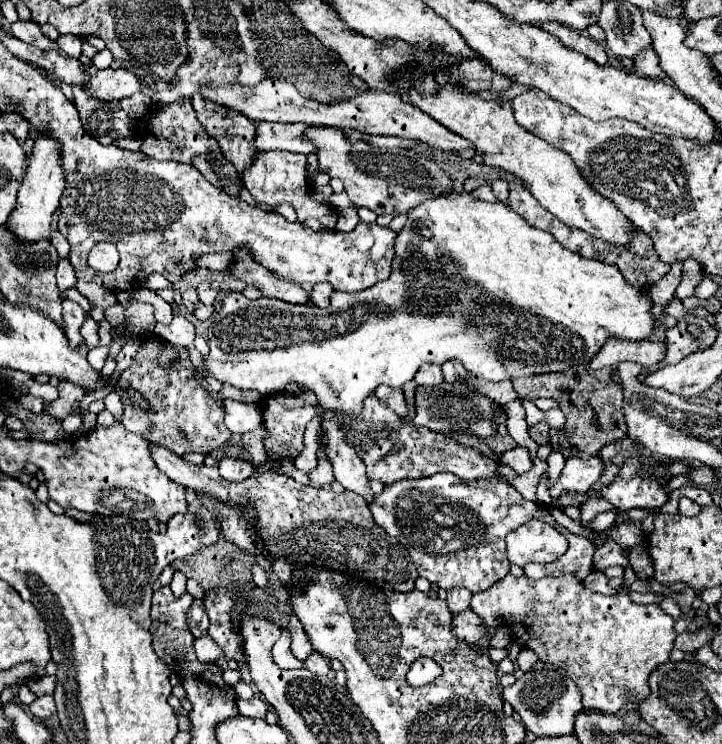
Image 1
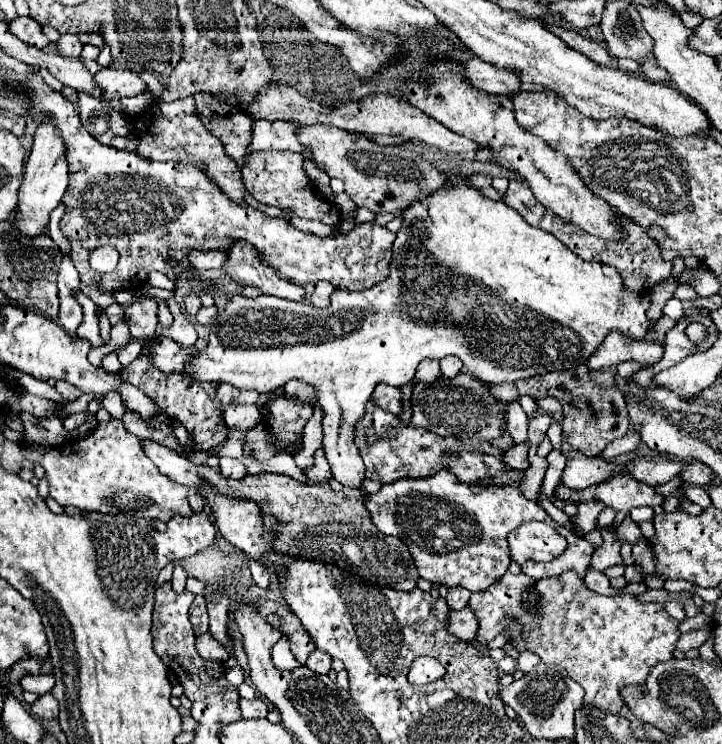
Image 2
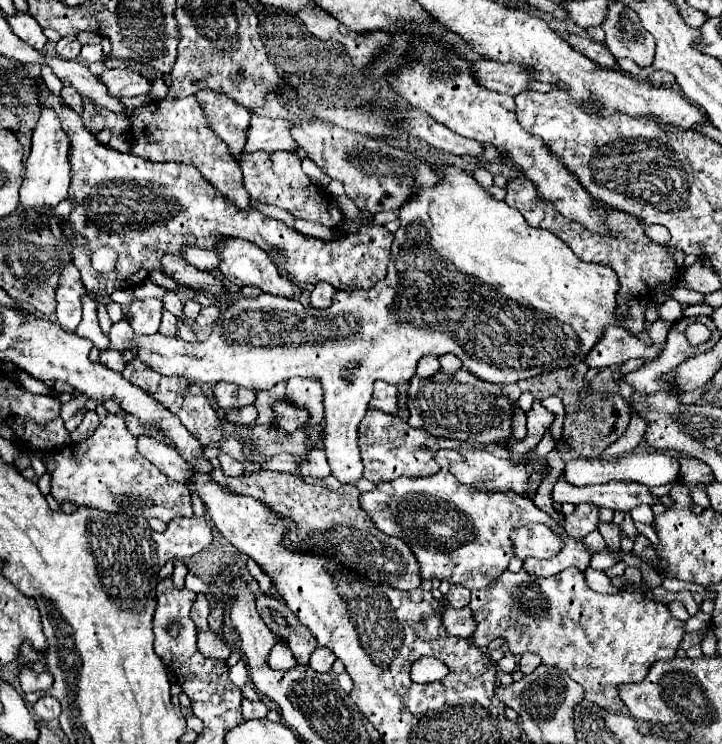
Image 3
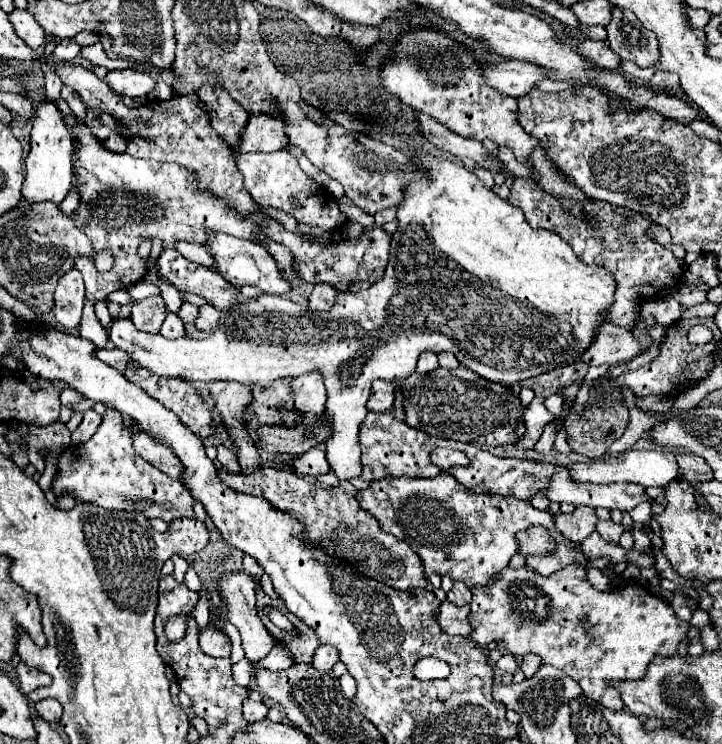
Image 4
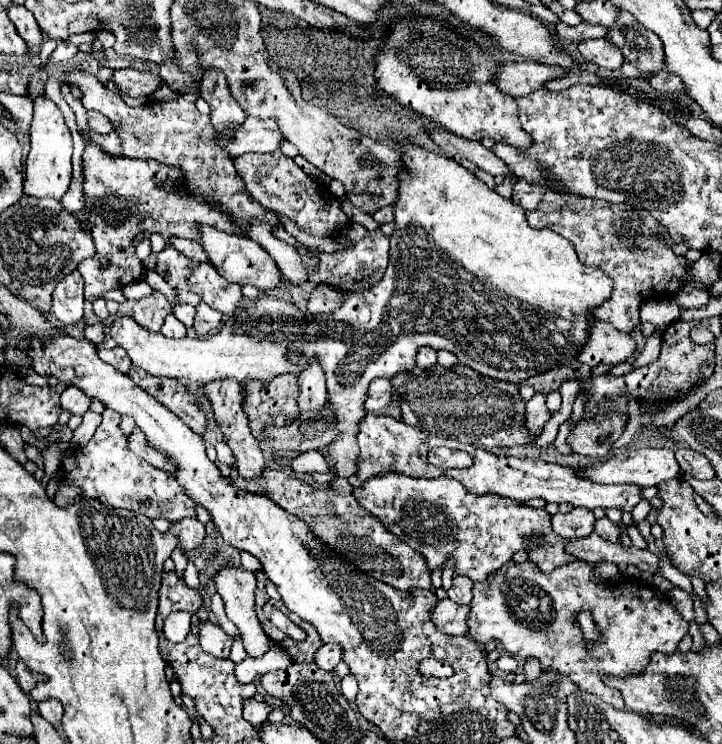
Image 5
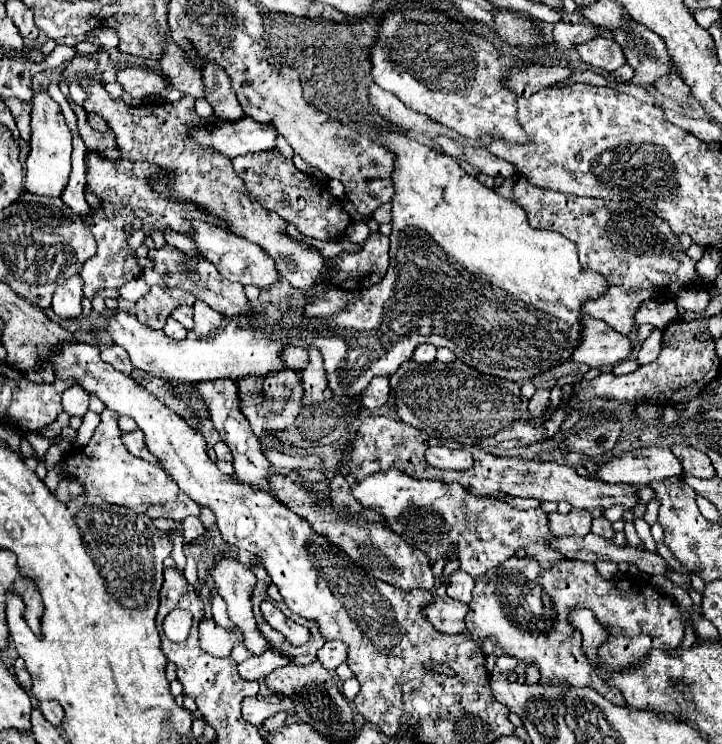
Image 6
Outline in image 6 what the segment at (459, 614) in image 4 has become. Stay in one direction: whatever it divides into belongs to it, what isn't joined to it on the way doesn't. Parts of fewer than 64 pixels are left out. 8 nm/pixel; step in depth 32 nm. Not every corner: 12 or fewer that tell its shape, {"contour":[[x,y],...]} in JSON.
{"contour":[[434,598],[426,620],[446,634],[464,632],[464,602]]}

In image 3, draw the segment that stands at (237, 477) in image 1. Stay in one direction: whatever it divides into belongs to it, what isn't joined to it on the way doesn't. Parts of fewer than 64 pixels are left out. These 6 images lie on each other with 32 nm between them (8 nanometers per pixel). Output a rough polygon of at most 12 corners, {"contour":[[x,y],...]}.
{"contour":[[220,452],[218,460],[226,476],[242,476],[244,466],[230,454]]}

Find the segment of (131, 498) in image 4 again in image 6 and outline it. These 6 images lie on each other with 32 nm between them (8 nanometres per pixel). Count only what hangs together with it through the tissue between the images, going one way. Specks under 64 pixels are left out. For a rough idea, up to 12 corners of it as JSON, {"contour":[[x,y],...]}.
{"contour":[[104,410],[66,456],[86,494],[150,518],[202,506],[166,472],[132,456]]}

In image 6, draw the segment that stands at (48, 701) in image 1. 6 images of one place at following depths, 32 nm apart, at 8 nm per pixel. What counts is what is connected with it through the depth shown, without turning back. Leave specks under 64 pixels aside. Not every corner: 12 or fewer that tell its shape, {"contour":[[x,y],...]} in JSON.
{"contour":[[40,702],[44,718],[60,728],[64,710],[56,702]]}

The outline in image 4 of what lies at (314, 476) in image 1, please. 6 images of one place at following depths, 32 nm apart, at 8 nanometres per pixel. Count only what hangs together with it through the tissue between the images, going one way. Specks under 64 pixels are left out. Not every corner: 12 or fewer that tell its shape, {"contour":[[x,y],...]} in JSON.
{"contour":[[322,448],[294,460],[296,474],[330,472]]}

